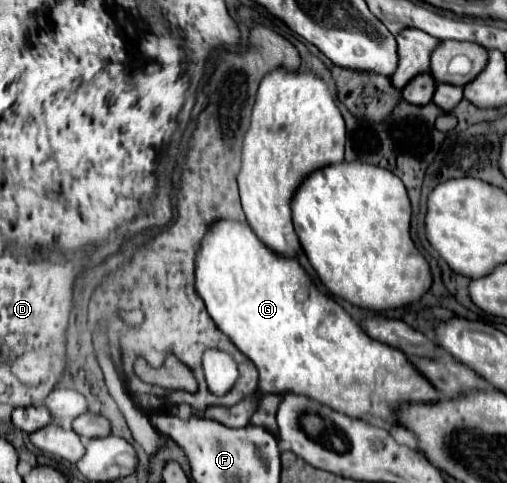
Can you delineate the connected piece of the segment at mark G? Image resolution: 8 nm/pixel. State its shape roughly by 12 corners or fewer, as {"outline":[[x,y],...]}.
{"outline":[[217,219],[195,289],[257,365],[239,405],[303,393],[397,423],[437,401],[405,353],[367,337],[295,257]]}

